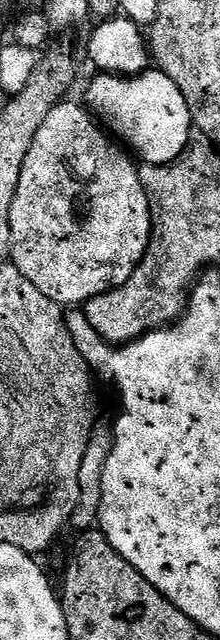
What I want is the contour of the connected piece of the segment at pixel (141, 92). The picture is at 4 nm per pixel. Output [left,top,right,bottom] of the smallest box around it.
[85,70,192,164]

